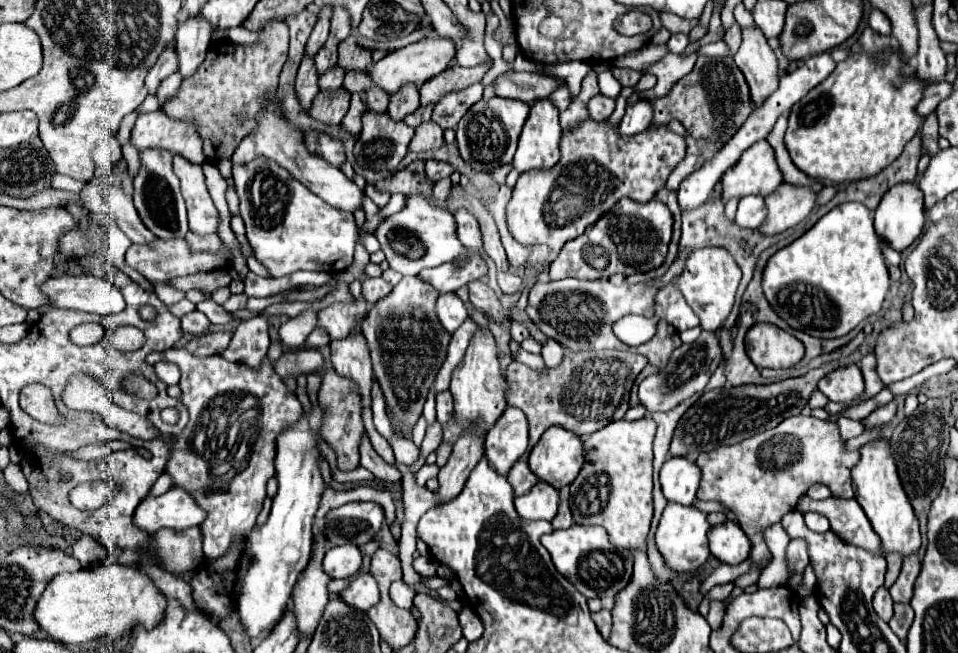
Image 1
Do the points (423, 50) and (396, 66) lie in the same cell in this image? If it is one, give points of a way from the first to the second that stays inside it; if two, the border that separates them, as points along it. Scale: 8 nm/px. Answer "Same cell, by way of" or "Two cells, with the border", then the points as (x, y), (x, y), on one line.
Same cell, by way of (402, 57)

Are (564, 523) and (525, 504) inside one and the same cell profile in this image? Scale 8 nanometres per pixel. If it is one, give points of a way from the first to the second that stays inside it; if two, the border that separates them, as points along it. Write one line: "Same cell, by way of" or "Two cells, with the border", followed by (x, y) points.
Two cells, with the border (551, 522), (552, 519), (554, 519), (554, 517), (556, 517), (556, 515), (558, 514), (560, 504), (559, 490)

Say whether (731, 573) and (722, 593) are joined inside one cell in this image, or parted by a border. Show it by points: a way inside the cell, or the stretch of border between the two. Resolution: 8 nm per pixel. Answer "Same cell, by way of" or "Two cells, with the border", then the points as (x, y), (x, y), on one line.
Two cells, with the border (707, 596), (708, 591), (710, 591), (712, 587), (715, 587), (719, 584), (733, 583)

